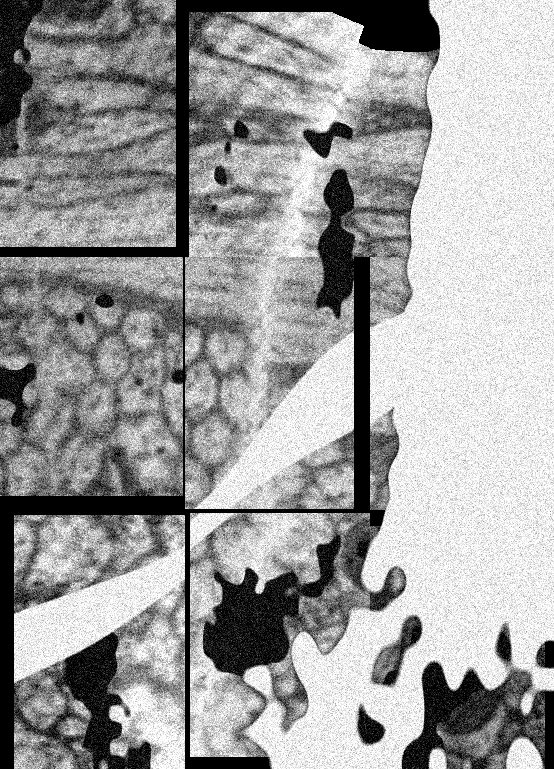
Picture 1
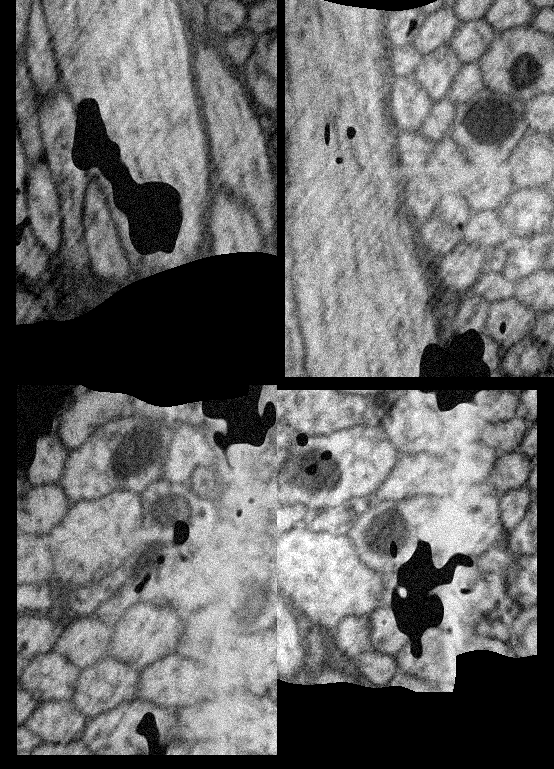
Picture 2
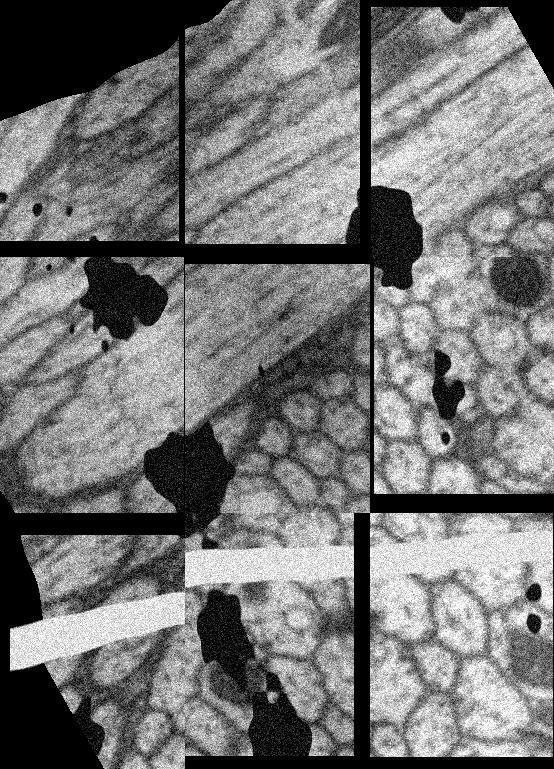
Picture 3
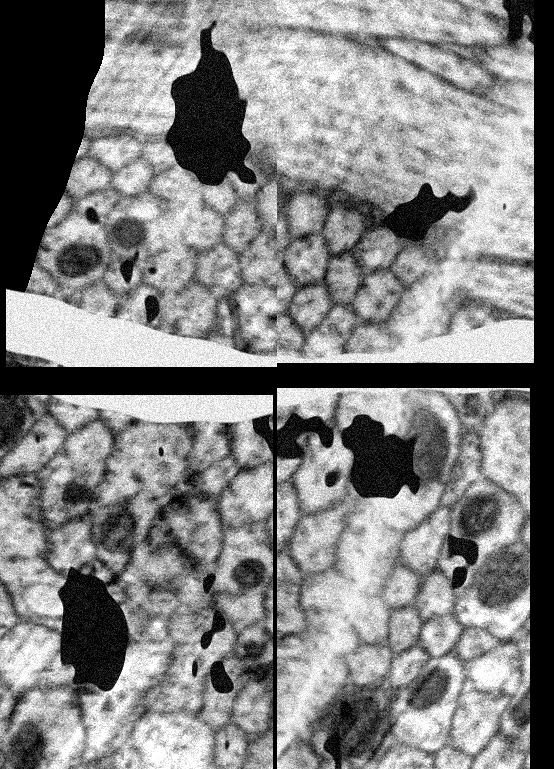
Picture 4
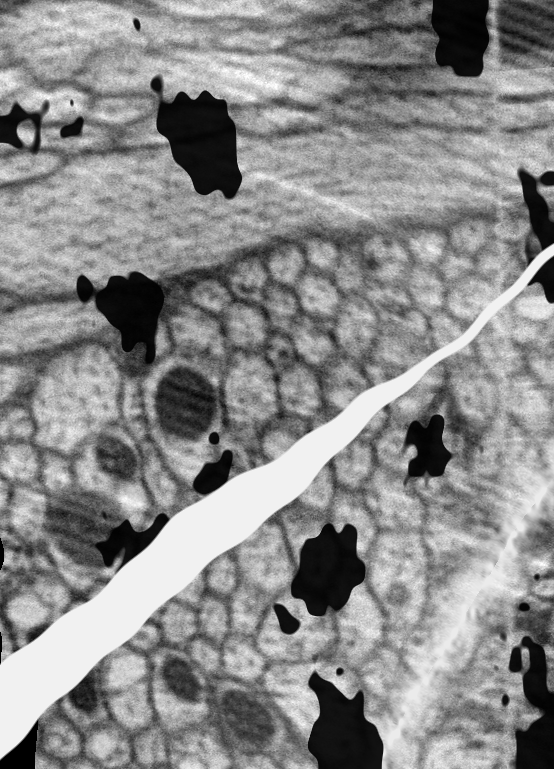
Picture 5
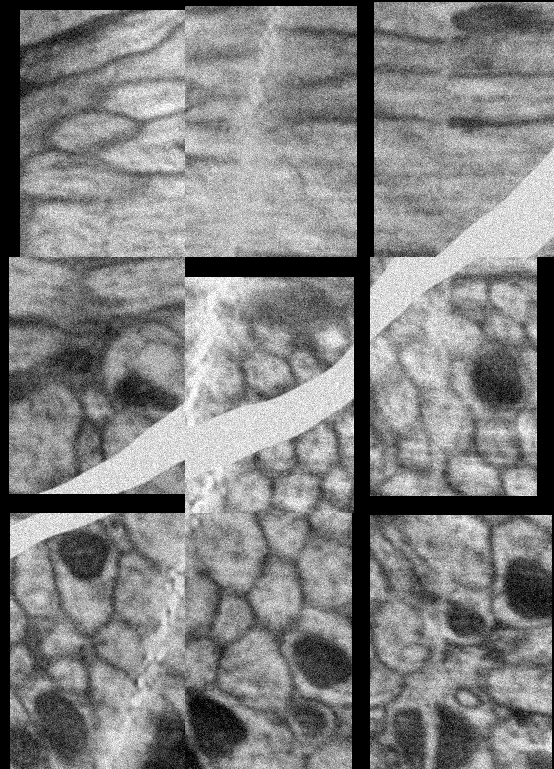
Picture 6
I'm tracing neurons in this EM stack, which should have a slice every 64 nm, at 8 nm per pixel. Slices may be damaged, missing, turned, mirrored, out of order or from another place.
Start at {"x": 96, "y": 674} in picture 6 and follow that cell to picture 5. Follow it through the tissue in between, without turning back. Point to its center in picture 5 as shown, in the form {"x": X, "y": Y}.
{"x": 179, "y": 622}

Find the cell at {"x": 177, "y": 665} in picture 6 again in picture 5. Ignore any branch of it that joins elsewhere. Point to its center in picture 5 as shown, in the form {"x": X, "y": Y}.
{"x": 248, "y": 603}

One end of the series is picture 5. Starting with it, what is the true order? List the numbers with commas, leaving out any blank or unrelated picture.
5, 1, 4, 2, 3, 6

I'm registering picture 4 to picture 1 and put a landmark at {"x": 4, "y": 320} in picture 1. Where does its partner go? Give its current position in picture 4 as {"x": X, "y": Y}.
{"x": 145, "y": 168}

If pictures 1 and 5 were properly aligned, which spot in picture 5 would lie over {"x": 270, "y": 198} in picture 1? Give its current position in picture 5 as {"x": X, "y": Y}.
{"x": 250, "y": 112}

